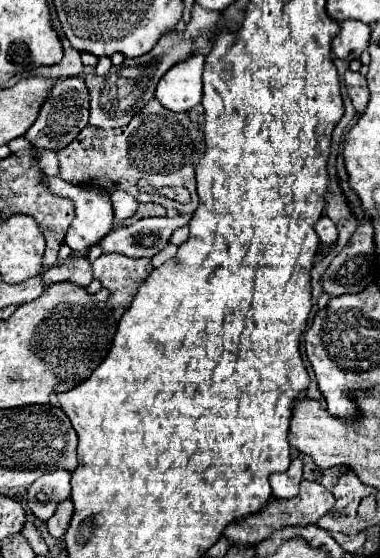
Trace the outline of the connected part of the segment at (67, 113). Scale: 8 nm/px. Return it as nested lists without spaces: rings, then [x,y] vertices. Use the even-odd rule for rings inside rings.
[[[58,78],[50,92],[48,102],[40,110],[40,116],[26,132],[26,140],[34,148],[60,150],[60,148],[66,148],[86,124],[88,124],[88,90],[84,86],[84,80],[82,78]]]

